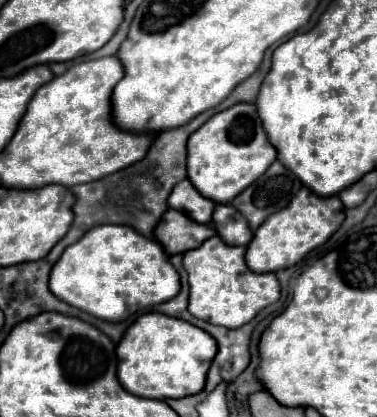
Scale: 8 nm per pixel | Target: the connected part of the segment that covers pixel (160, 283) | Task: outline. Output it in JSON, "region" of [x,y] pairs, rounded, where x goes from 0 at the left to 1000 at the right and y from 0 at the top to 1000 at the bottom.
{"region":[[[260,540],[186,588],[133,655],[133,698],[191,736],[271,770],[318,775],[345,755],[451,722],[477,698],[477,664],[435,597],[334,540]]]}

